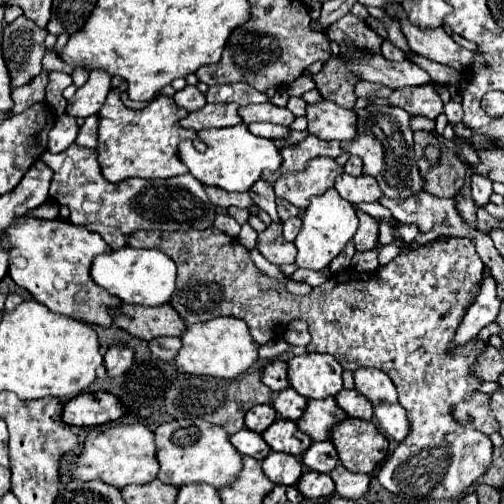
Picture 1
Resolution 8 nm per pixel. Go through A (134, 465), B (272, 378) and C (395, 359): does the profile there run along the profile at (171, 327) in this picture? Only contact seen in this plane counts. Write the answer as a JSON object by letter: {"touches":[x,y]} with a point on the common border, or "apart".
{"A":"apart","B":"apart","C":{"touches":[178,314]}}

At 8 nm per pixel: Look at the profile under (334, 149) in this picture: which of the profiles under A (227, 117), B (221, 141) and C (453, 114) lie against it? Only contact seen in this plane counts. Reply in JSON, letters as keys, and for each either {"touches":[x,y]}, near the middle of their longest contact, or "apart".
{"A":"apart","B":{"touches":[275,171]},"C":"apart"}

